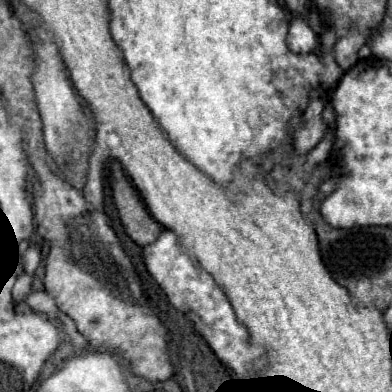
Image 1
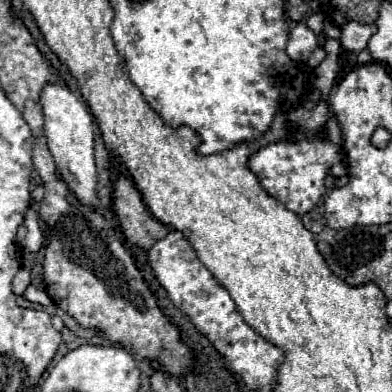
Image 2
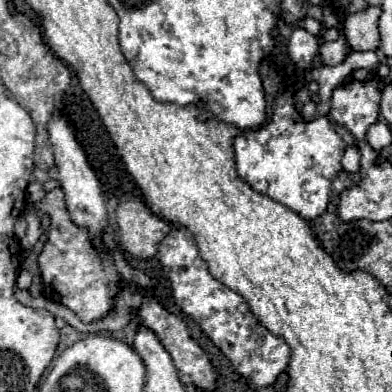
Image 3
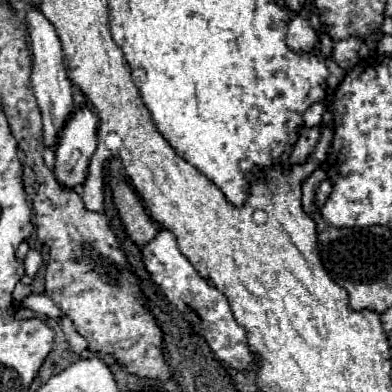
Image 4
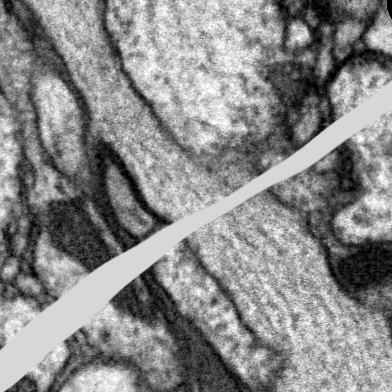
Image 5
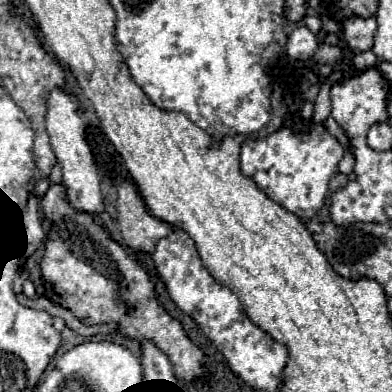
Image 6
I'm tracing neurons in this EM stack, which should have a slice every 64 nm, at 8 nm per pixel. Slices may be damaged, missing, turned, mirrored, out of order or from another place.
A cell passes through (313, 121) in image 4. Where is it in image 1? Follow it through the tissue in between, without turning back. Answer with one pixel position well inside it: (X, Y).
(315, 108)

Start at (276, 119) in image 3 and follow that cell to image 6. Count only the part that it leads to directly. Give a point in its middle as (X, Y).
(293, 165)

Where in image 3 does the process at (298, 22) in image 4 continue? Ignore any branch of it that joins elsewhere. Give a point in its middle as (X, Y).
(303, 48)

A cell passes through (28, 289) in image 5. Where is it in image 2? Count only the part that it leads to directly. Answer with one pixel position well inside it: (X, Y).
(34, 295)

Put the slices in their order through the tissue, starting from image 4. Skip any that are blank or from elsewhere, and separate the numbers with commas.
4, 1, 5, 2, 6, 3

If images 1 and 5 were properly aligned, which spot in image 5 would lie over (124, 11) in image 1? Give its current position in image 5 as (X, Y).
(117, 2)

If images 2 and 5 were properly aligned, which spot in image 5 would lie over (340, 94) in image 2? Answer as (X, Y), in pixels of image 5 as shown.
(335, 87)

